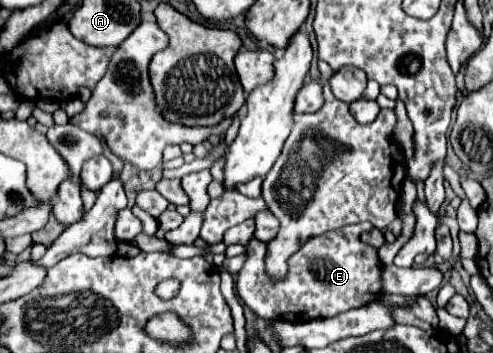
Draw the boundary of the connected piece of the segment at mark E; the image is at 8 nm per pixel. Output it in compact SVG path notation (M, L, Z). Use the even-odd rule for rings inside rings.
M352 224L310 238L294 256L290 256L288 276L280 282L274 282L264 272L267 244L252 238L246 246L248 258L236 274L238 296L258 316L288 322L300 322L300 318L332 318L350 308L372 304L372 300L382 300L386 292L382 286L382 262L378 250L360 240L360 234L370 228L372 224Z

